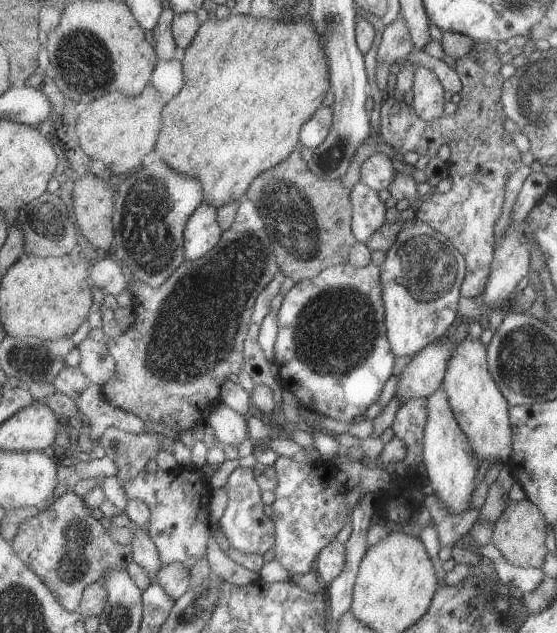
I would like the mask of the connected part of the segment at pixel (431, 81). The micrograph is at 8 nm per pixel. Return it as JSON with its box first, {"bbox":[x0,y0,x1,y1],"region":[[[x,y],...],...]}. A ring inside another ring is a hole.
{"bbox":[412,66,445,121],"region":[[[423,66],[417,67],[412,90],[414,93],[412,106],[422,120],[433,121],[443,115],[445,89],[435,72]]]}

